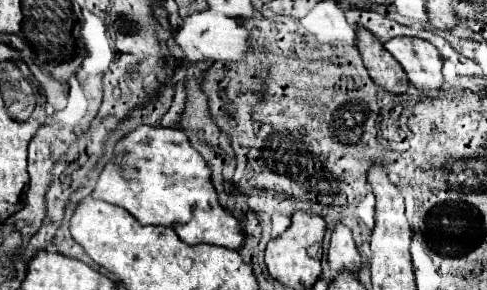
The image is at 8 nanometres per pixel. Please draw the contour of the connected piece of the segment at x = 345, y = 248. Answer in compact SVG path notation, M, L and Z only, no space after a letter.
M337 224L337 228L333 230L329 246L329 266L335 272L349 270L353 274L357 274L361 268L361 254L353 242L351 230L343 224Z

